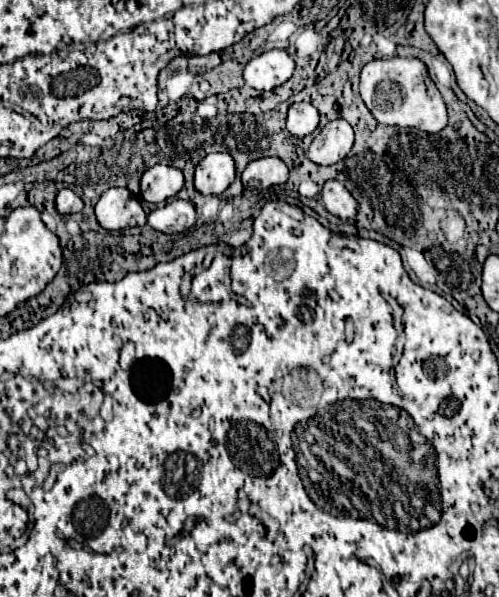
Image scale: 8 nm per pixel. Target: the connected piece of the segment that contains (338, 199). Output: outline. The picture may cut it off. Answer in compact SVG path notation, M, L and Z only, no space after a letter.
M326 181L324 183L322 201L324 201L324 207L340 219L350 219L358 211L356 199L350 195L350 191L340 181Z

